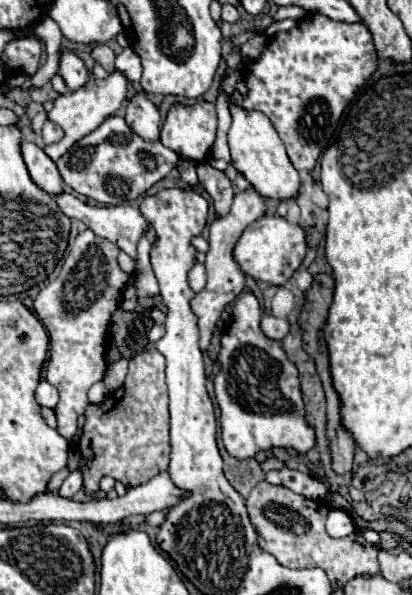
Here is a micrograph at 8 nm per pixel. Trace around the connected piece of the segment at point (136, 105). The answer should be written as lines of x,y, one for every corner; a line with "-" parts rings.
137,94
129,100
125,120
131,126
131,130
139,134
143,140
159,142
161,116
157,112
157,106
151,100
147,100
143,94

